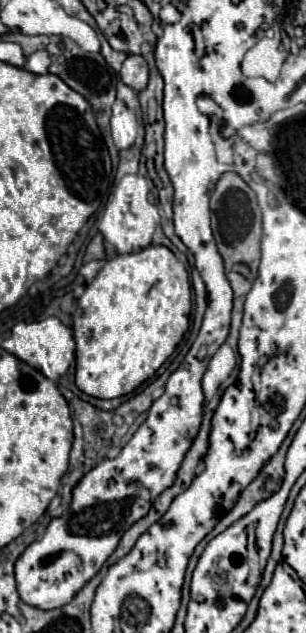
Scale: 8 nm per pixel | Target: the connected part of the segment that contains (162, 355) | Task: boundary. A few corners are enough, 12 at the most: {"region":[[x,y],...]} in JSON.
{"region":[[165,246],[107,260],[73,314],[75,384],[137,390],[189,328]]}

